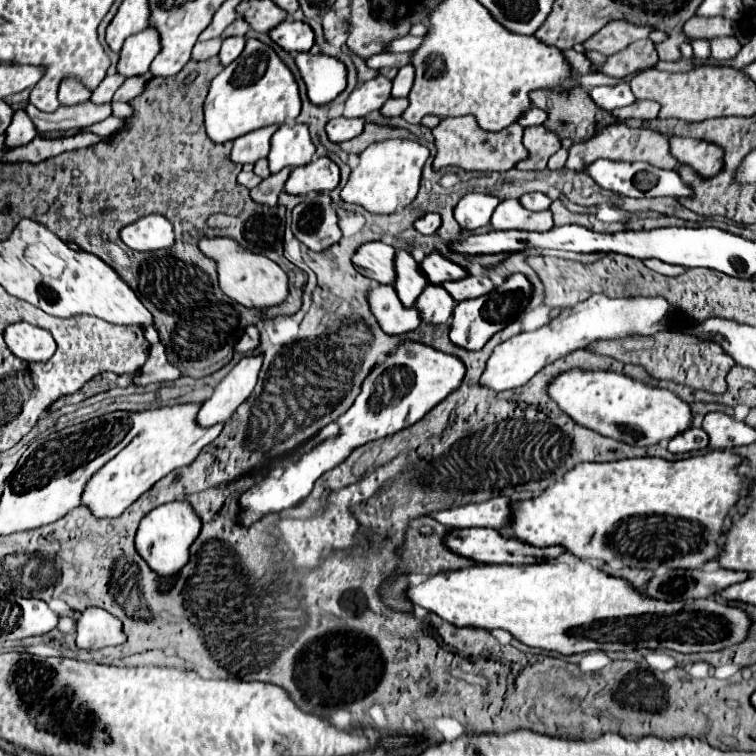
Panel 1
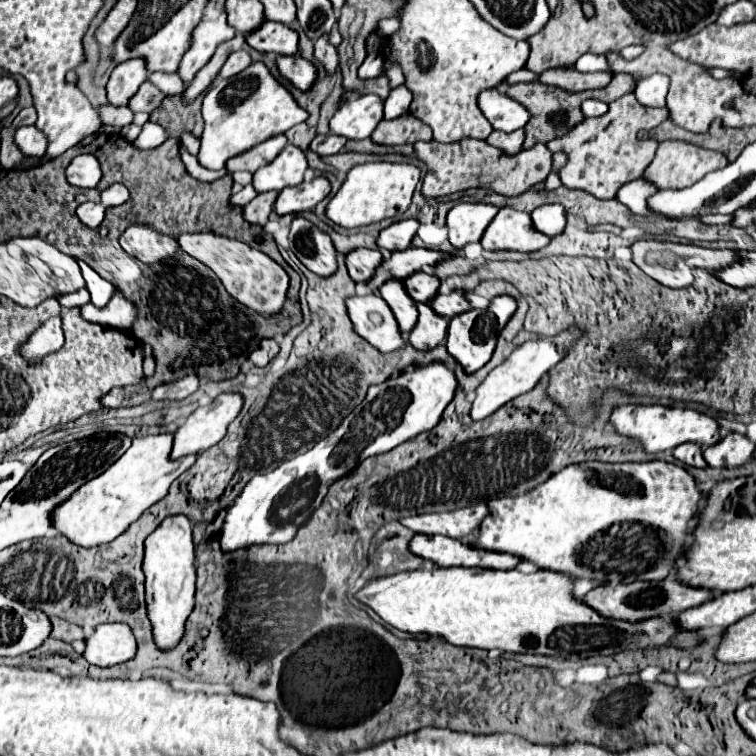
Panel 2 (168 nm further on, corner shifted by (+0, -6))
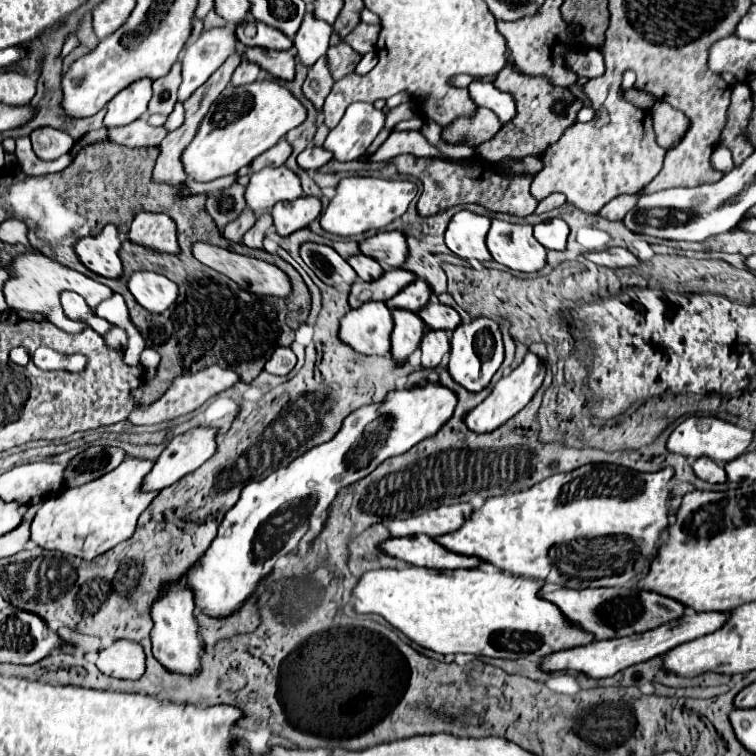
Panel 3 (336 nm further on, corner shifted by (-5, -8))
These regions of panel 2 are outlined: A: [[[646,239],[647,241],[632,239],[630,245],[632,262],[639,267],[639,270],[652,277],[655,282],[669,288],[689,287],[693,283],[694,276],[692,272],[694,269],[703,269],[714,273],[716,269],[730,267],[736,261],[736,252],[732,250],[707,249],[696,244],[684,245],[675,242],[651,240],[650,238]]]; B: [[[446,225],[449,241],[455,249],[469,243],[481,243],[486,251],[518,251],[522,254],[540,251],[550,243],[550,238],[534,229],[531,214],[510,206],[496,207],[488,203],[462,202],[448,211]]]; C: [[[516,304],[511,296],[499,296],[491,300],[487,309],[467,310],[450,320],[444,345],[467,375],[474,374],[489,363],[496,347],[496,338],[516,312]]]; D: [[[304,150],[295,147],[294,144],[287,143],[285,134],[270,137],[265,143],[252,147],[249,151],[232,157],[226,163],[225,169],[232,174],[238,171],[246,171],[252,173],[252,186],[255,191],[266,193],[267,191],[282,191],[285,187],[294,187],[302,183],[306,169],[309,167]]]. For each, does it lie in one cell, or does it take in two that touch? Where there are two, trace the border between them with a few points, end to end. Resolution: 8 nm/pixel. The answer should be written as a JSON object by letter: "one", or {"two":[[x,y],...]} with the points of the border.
{"A":"one","B":{"two":[[499,208],[483,231],[481,240]]},"C":"one","D":{"two":[[287,143],[270,162],[258,168],[253,174]]}}

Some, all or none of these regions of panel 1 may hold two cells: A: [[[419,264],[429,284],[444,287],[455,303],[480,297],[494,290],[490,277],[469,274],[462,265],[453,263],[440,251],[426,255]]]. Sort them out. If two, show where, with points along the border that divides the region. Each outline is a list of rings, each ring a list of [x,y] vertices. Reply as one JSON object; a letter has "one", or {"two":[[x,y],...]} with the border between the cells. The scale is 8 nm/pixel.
{"A":{"two":[[468,274],[456,280],[446,280],[441,285]]}}

